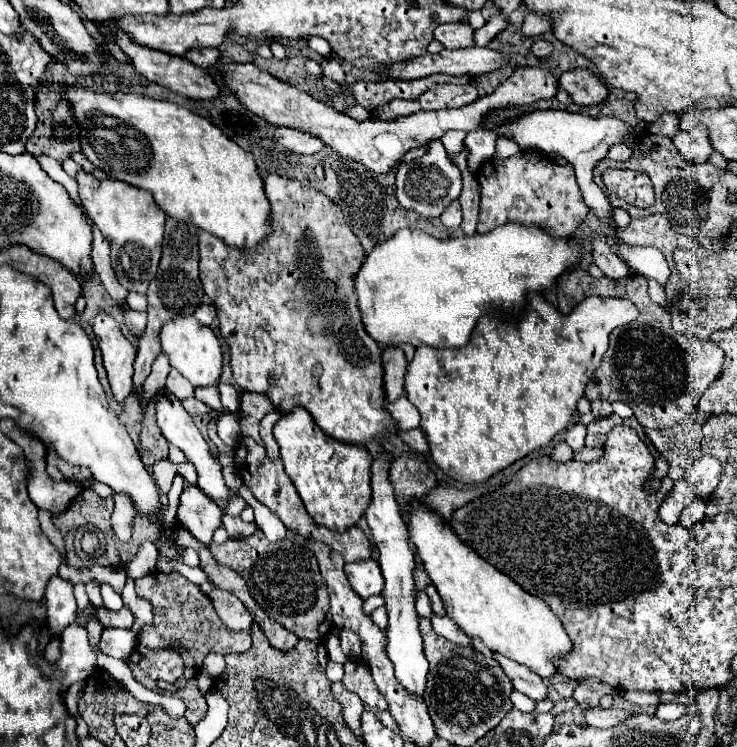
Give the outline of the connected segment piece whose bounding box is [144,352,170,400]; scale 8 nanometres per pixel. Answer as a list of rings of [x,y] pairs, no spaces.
[[[164,352],[154,360],[154,366],[152,366],[152,374],[148,378],[148,382],[144,382],[144,400],[152,400],[152,392],[156,392],[158,386],[162,386],[166,382],[166,376],[170,372],[170,362],[168,362],[168,356],[164,356]]]

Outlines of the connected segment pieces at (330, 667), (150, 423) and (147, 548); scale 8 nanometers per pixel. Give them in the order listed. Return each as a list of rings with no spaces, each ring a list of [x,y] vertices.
[[[328,660],[325,673],[331,682],[341,681],[344,675],[344,666],[332,660]]]
[[[152,402],[148,404],[148,410],[144,414],[144,424],[142,424],[142,434],[140,434],[140,458],[144,460],[146,466],[152,466],[156,460],[168,458],[168,444],[164,436],[158,430],[156,424],[156,410],[152,408]]]
[[[144,542],[140,544],[136,558],[126,566],[126,574],[130,578],[142,578],[152,574],[154,570],[156,570],[156,544]]]

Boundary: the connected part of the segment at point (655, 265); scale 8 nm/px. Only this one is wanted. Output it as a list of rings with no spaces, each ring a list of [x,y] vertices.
[[[616,240],[616,248],[620,252],[620,256],[628,262],[628,266],[632,266],[634,270],[638,270],[642,276],[656,280],[662,288],[668,286],[668,278],[670,278],[670,268],[666,264],[664,254],[658,248],[640,248],[640,246],[626,246],[620,240]]]

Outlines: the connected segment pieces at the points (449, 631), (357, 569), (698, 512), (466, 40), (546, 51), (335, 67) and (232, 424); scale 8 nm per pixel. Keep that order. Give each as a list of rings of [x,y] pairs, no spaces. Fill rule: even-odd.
[[[432,614],[432,616],[430,616],[430,622],[432,622],[432,628],[434,628],[440,636],[444,636],[446,640],[458,642],[458,644],[464,644],[464,646],[470,646],[470,638],[458,628],[458,624],[454,624],[454,620],[448,620],[448,616]]]
[[[374,558],[358,560],[346,564],[346,576],[360,598],[368,598],[372,594],[380,594],[384,588],[384,578],[380,566]]]
[[[694,500],[680,518],[680,524],[684,524],[684,528],[692,528],[696,522],[700,522],[704,518],[704,508],[706,508],[706,500]]]
[[[466,22],[440,24],[434,30],[434,40],[438,40],[446,50],[472,46],[472,36],[474,36],[474,30]]]
[[[536,40],[536,42],[532,44],[532,54],[534,54],[536,58],[546,60],[546,58],[550,58],[550,54],[552,54],[552,44],[546,42],[546,40]]]
[[[326,60],[322,64],[322,72],[324,72],[326,78],[330,78],[330,80],[334,80],[338,84],[344,84],[344,70],[336,60]]]
[[[224,412],[218,418],[218,436],[222,442],[226,442],[230,448],[236,448],[240,442],[240,424],[238,424],[238,416]]]

